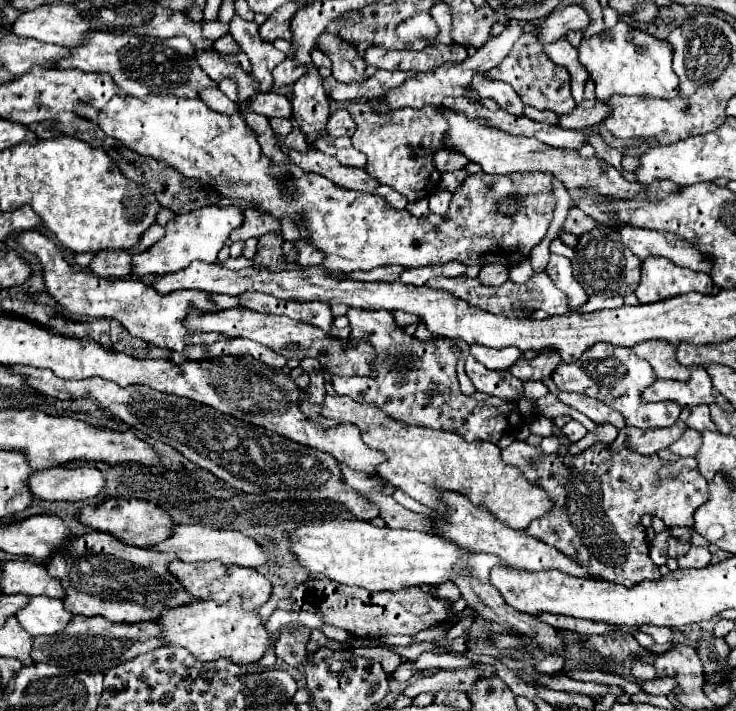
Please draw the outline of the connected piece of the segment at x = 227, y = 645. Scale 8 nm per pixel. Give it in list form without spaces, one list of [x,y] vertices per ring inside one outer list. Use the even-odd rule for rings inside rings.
[[[196,600],[190,606],[180,606],[164,612],[160,616],[164,624],[162,636],[170,646],[188,648],[200,662],[212,662],[218,658],[232,658],[236,664],[252,664],[258,662],[270,646],[276,644],[280,638],[280,630],[268,632],[266,622],[262,622],[260,614],[254,610],[244,610],[242,602],[228,604],[214,604]]]

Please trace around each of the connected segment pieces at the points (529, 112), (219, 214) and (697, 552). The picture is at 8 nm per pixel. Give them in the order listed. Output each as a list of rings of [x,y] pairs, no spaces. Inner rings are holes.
[[[532,106],[524,108],[524,116],[536,120],[536,122],[548,122],[548,124],[556,124],[556,114],[550,110],[536,110]]]
[[[204,206],[198,210],[192,210],[188,214],[178,214],[174,220],[170,220],[164,228],[166,234],[160,242],[156,242],[152,248],[146,252],[134,254],[132,256],[132,274],[134,276],[148,276],[148,274],[164,274],[164,272],[176,272],[186,268],[192,260],[204,260],[204,262],[214,262],[220,248],[224,246],[226,238],[234,228],[242,224],[242,210],[228,206],[228,208],[218,208],[218,206]]]
[[[692,546],[688,554],[678,558],[678,568],[706,568],[710,564],[710,550]]]

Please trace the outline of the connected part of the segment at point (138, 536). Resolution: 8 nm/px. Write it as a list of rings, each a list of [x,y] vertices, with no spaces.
[[[112,498],[106,500],[98,506],[84,506],[80,510],[80,522],[100,530],[100,532],[108,532],[120,540],[124,540],[130,546],[140,546],[140,548],[152,548],[160,542],[164,542],[168,536],[172,536],[176,522],[172,520],[172,516],[168,516],[168,512],[164,512],[164,508],[140,500],[140,498]]]

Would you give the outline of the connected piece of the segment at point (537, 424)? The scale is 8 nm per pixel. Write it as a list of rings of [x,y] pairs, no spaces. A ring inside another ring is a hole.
[[[534,418],[530,424],[530,434],[538,434],[538,436],[554,436],[554,422],[550,418]]]

